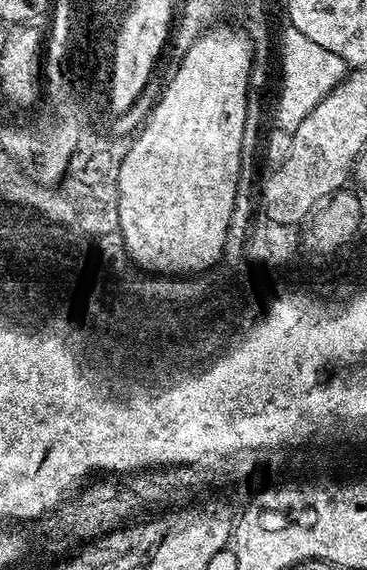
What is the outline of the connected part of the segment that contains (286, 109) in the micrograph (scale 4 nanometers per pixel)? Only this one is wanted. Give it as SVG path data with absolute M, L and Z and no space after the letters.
M288 25L277 40L281 52L281 94L277 104L276 125L294 132L309 112L321 102L329 91L346 77L349 67L335 52L322 48L295 26Z

